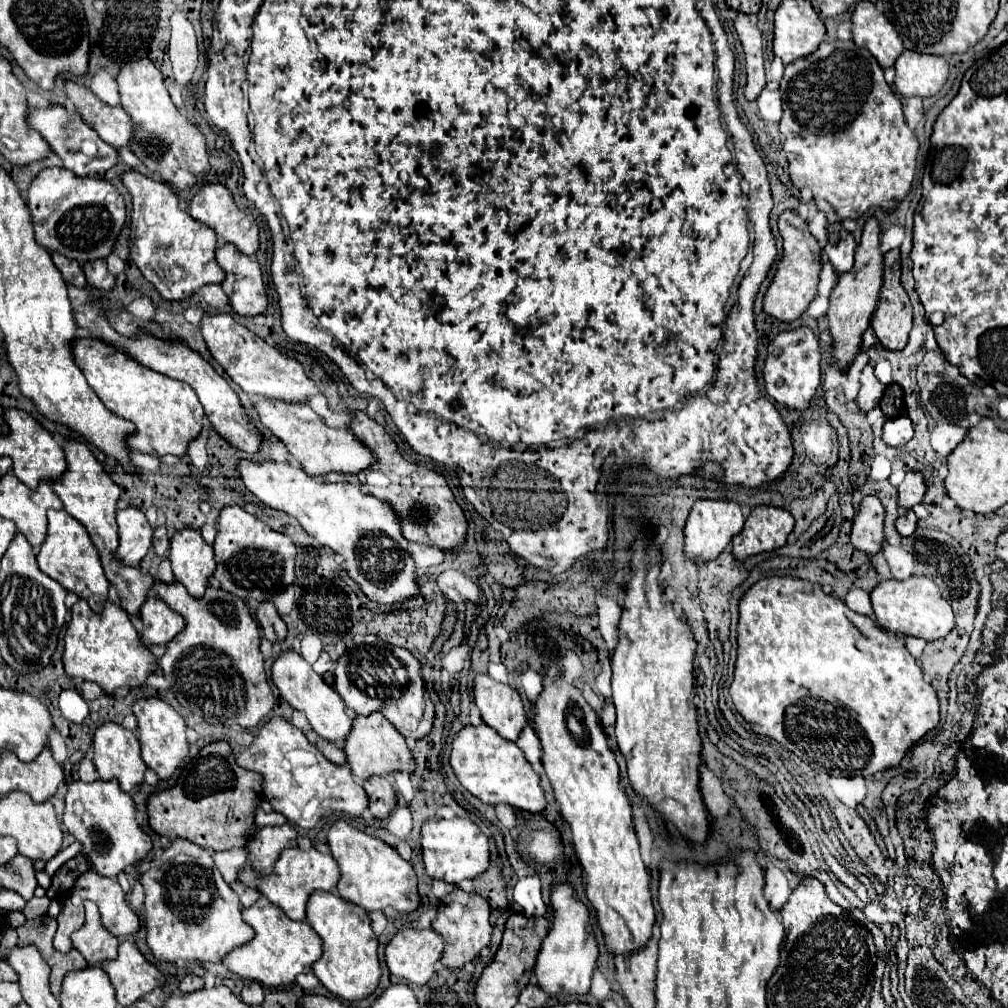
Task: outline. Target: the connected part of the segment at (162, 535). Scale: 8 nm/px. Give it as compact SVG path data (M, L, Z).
M157 527L155 529L155 537L153 537L153 549L155 549L157 555L165 555L167 547L169 547L167 531L165 531L165 527Z

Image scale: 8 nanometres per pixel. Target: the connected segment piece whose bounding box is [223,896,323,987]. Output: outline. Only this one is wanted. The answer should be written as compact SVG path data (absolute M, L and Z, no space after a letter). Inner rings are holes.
M259 897L259 901L243 909L243 919L255 929L255 937L247 947L237 947L223 961L235 975L257 981L265 987L289 987L295 983L295 977L311 971L311 965L323 955L321 937L313 931L307 921L293 921L279 907L275 907L267 897Z

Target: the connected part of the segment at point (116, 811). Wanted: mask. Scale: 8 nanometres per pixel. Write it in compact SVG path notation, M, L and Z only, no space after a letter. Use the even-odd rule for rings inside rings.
M73 781L65 795L63 825L83 845L81 853L87 857L91 867L103 875L115 879L127 867L137 865L151 851L151 837L135 821L135 803L131 795L121 791L115 781Z

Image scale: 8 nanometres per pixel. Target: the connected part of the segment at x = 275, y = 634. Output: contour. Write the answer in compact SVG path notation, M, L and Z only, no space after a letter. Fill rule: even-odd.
M265 601L259 605L257 621L259 621L259 627L263 629L263 635L267 641L281 643L287 637L287 625L279 617L279 613L271 601Z

